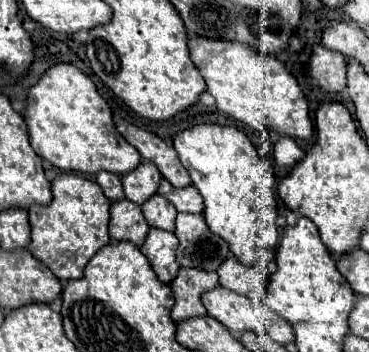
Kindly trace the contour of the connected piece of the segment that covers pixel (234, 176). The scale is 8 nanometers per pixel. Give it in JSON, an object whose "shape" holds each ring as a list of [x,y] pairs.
{"shape":[[[197,124],[173,136],[173,146],[179,154],[181,164],[191,176],[193,186],[203,196],[203,216],[209,230],[221,236],[231,252],[241,260],[245,266],[259,266],[265,258],[265,264],[275,258],[275,248],[279,240],[279,228],[275,224],[278,216],[276,200],[276,176],[269,158],[262,158],[251,140],[233,126],[219,126],[219,124]]]}

